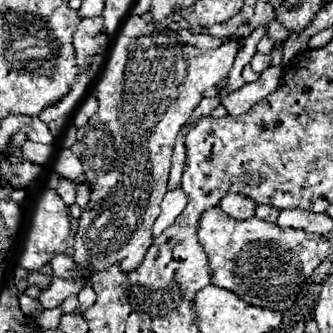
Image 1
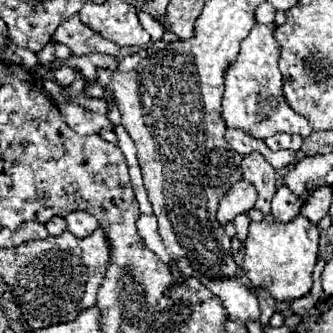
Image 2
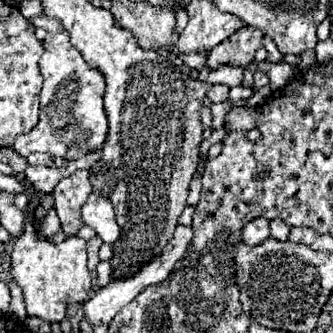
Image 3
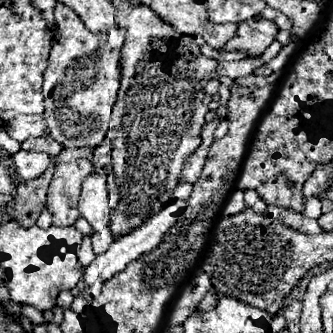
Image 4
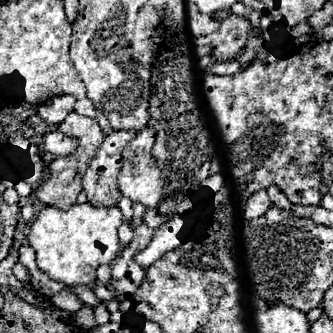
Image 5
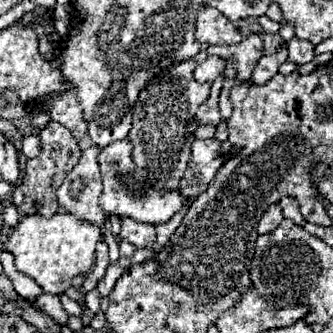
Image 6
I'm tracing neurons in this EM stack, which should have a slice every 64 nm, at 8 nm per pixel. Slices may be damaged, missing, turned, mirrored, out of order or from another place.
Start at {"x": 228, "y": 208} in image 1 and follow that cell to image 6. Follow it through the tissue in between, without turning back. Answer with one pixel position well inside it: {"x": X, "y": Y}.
{"x": 272, "y": 220}

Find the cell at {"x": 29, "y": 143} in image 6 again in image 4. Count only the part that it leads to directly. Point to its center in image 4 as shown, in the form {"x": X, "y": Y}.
{"x": 29, "y": 166}

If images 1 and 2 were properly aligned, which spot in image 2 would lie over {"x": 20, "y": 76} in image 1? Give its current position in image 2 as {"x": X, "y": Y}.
{"x": 328, "y": 93}

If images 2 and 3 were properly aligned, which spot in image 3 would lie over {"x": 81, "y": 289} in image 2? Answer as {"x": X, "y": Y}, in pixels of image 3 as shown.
{"x": 253, "y": 294}

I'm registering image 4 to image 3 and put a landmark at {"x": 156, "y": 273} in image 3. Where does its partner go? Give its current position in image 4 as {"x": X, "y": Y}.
{"x": 150, "y": 243}

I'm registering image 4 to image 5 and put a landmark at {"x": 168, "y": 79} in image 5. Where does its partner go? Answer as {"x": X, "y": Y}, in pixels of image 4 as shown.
{"x": 142, "y": 88}

